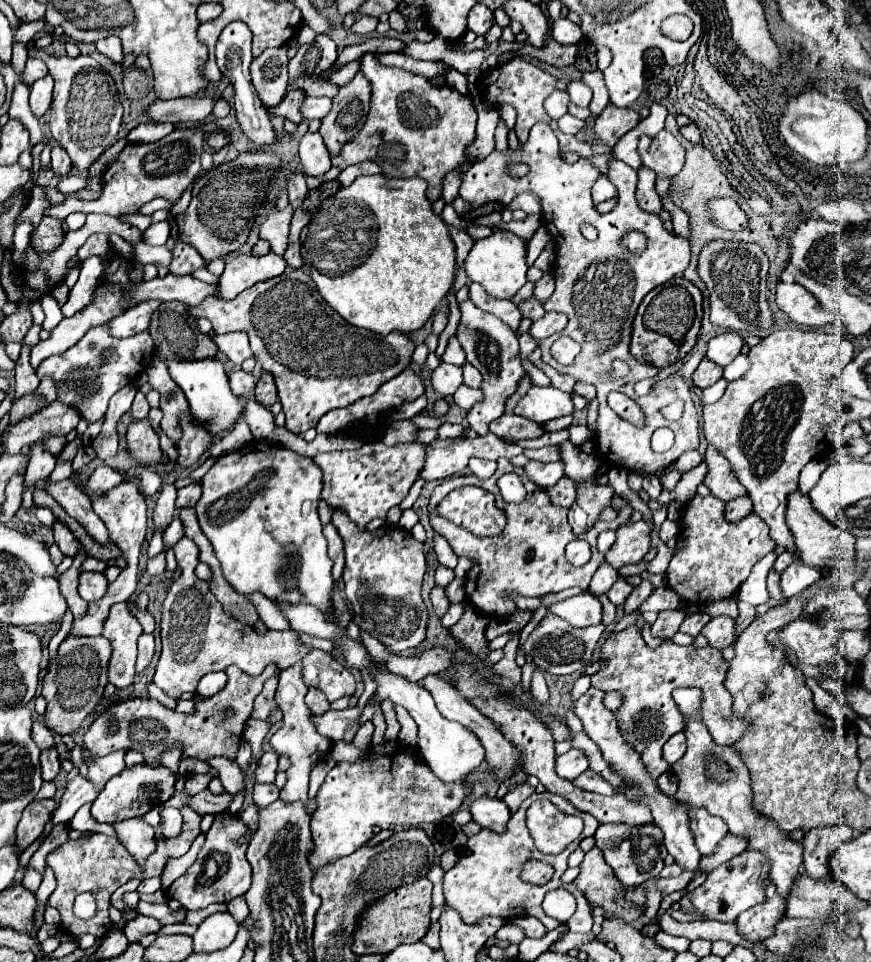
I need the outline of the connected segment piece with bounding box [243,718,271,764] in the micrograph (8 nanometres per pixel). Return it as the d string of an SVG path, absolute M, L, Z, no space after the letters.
M251 718L247 722L245 732L243 732L243 736L247 736L247 740L249 740L251 748L253 748L253 760L255 760L255 764L259 764L259 759L261 758L261 754L263 754L263 738L269 732L269 728L271 726L265 720L253 720Z

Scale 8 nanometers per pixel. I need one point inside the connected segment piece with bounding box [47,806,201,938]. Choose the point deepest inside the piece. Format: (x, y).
(98, 864)

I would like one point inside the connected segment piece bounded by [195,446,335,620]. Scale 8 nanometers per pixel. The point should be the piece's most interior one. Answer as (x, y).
(252, 537)

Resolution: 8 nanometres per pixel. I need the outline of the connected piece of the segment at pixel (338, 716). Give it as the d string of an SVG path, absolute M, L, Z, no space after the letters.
M363 673L362 678L365 689L355 707L348 707L345 710L329 710L323 716L311 716L319 734L329 736L333 740L345 740L345 742L353 740L355 732L359 730L359 726L355 724L355 718L363 712L364 707L376 690L376 683L369 673Z

